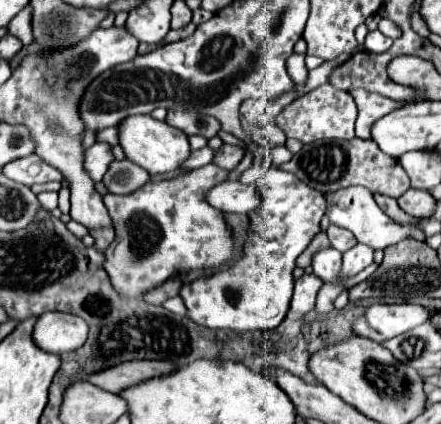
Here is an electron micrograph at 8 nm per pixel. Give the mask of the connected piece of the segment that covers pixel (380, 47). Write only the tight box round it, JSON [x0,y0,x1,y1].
[364,29,392,53]

